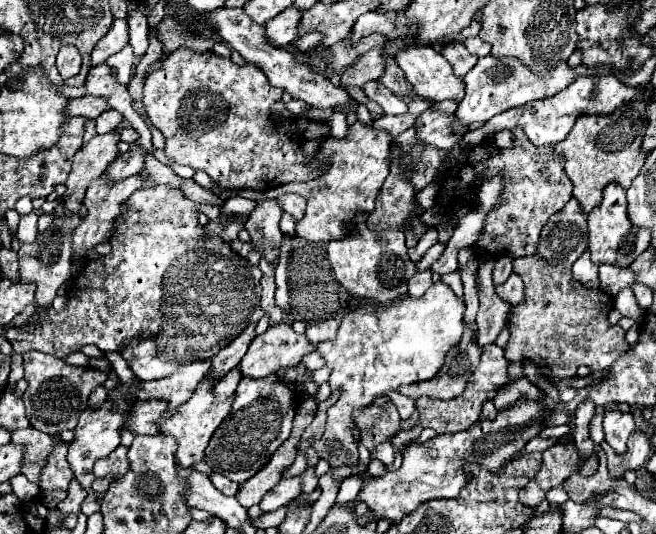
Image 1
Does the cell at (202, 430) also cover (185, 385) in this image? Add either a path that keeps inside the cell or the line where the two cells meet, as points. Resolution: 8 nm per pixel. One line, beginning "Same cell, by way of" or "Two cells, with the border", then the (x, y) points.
Two cells, with the border (167, 411), (177, 410), (184, 402), (187, 402), (194, 393), (194, 390), (197, 390), (198, 384), (206, 379)

